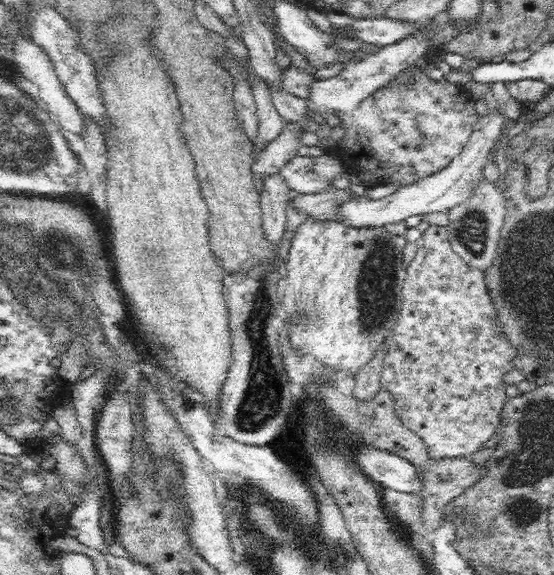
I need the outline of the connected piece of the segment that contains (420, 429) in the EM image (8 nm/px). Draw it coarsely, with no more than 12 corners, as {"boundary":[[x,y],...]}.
{"boundary":[[431,225],[380,384],[429,456],[501,423],[518,352]]}

